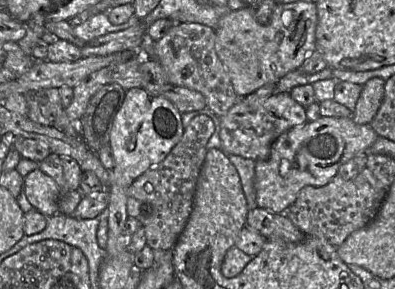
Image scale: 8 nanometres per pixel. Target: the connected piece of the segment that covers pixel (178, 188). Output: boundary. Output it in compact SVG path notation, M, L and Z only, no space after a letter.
M195 116L165 159L138 177L128 189L128 216L141 223L147 246L151 249L172 249L184 230L193 208L196 184L207 152L206 145L213 132L214 123L209 116Z

